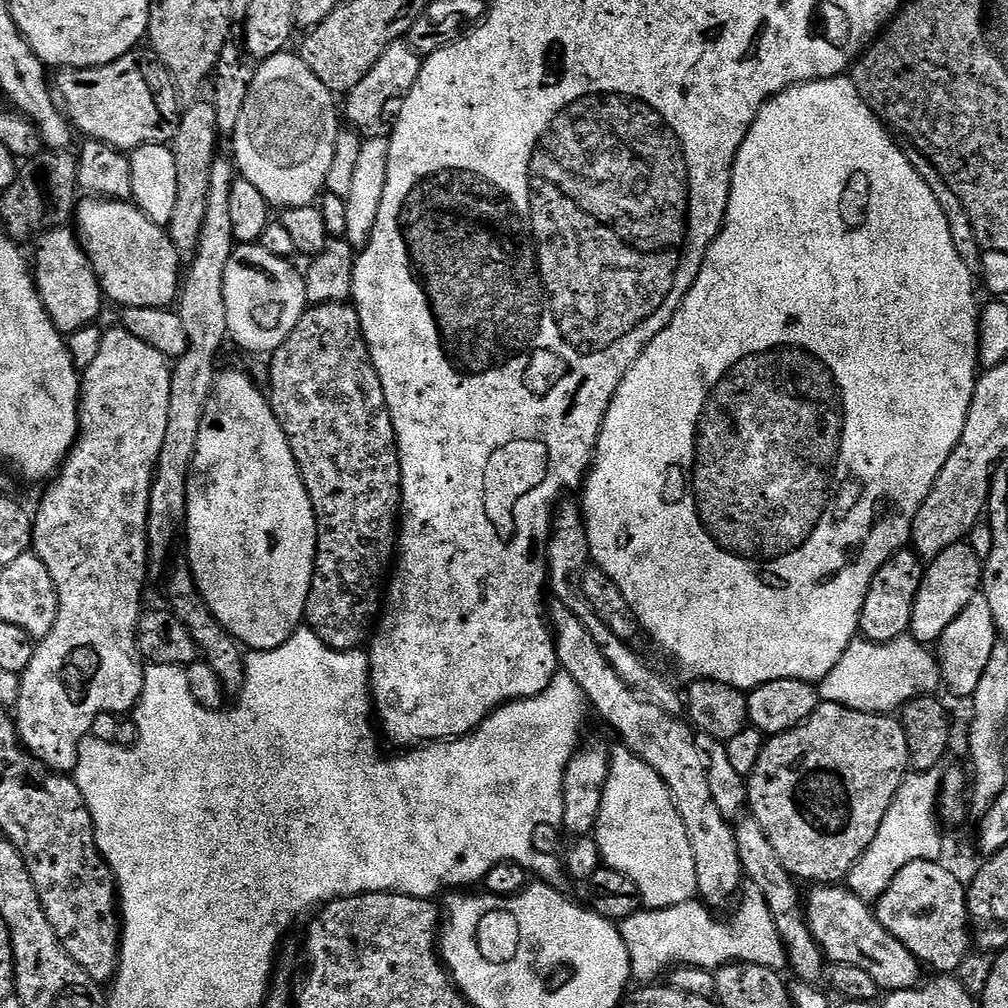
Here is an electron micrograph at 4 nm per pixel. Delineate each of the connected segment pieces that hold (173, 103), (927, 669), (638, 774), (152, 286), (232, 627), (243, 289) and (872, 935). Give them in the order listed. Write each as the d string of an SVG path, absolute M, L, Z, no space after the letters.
M133 50L97 68L60 70L51 81L52 97L77 133L128 154L147 144L171 145L178 134L182 105L166 66L151 50Z
M905 634L881 644L863 638L852 640L842 658L834 662L834 670L818 681L818 689L825 704L846 706L859 712L892 714L911 700L935 693L941 684L937 657L912 635Z
M616 746L611 749L604 802L607 811L612 811L612 817L608 821L605 819L598 828L601 861L618 874L626 874L626 878L630 878L630 882L638 886L640 899L648 908L669 908L693 899L697 895L696 871L686 826L662 778L650 765L634 756L629 748Z
M84 198L76 205L74 228L92 263L100 291L125 308L168 308L175 305L182 283L182 261L161 225L150 222L135 203Z
M240 372L219 373L216 388L208 400L206 410L202 414L202 430L198 430L198 446L194 450L192 474L188 478L188 518L186 521L186 536L188 532L188 557L186 563L192 570L192 579L196 581L196 589L210 606L210 610L218 618L218 622L245 649L265 652L282 646L301 627L304 620L306 602L312 585L312 575L316 565L316 515L310 502L310 494L300 477L294 454L290 450L290 442L272 412L272 406L267 395L256 389L256 384L248 376Z
M258 244L233 247L230 262L226 262L224 297L226 322L231 343L248 352L271 354L298 326L302 314L309 307L305 277L296 273L292 260L274 258Z
M816 886L811 890L813 892L806 896L808 925L832 964L849 964L866 970L885 993L901 992L921 983L920 961L876 921L875 913L867 903L844 886Z

